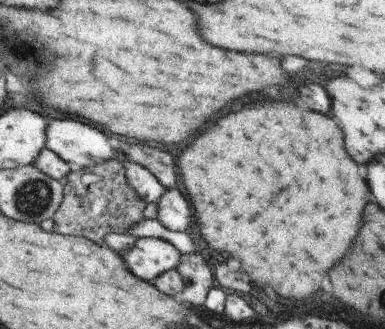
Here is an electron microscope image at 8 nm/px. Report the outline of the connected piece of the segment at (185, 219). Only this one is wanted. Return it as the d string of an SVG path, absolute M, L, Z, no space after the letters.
M166 189L157 199L159 221L171 231L187 233L195 225L195 211L179 189Z

